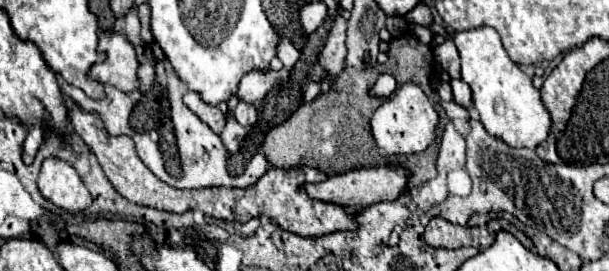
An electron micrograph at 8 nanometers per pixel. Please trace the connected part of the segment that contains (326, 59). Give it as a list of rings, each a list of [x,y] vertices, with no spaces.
[[[334,16],[334,26],[332,26],[332,30],[326,38],[326,44],[320,52],[320,58],[318,58],[318,62],[324,66],[324,70],[328,70],[332,76],[338,74],[338,70],[342,70],[342,66],[345,66],[346,30],[347,21],[342,16]]]

